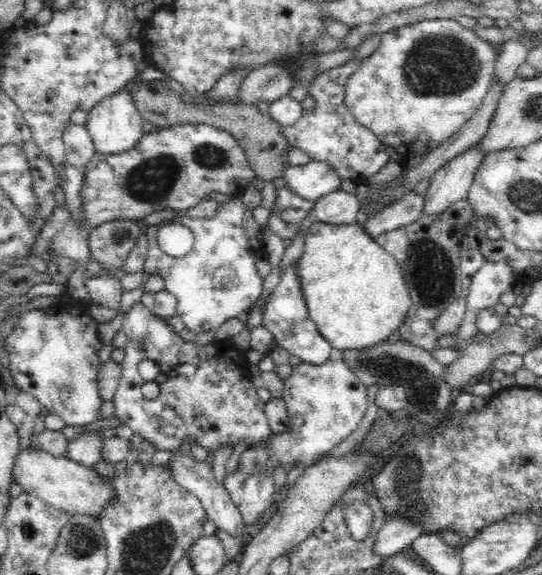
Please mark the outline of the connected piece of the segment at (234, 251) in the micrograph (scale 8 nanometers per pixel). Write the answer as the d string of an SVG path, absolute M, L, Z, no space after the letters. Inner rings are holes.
M235 195L230 201L219 204L211 219L191 218L183 212L171 217L171 221L186 225L193 232L192 250L180 258L163 253L156 238L160 224L146 225L125 260L124 271L137 273L144 267L149 275L161 276L165 281L164 289L176 297L177 316L185 329L196 335L215 331L228 320L248 312L262 290L263 278L255 263L265 251L258 238L261 227L253 220L251 210L245 210L240 196Z

